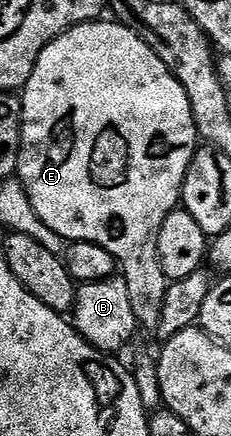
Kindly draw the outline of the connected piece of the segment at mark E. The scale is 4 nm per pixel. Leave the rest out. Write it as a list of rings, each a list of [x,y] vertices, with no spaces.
[[[97,20],[95,22],[83,22],[58,36],[45,48],[42,56],[38,56],[38,64],[34,64],[34,72],[30,80],[24,85],[22,91],[22,116],[20,117],[20,159],[18,160],[18,177],[23,182],[26,192],[30,196],[30,204],[34,212],[58,236],[64,238],[65,243],[89,242],[98,244],[114,256],[117,267],[122,271],[126,280],[126,288],[130,288],[130,305],[134,307],[137,327],[155,331],[160,313],[162,312],[162,300],[166,300],[169,280],[162,272],[162,264],[158,260],[158,232],[162,228],[162,220],[170,216],[172,210],[177,209],[182,202],[182,191],[186,172],[190,168],[192,158],[198,149],[198,135],[194,116],[190,108],[190,100],[186,96],[186,88],[178,84],[175,76],[162,64],[158,55],[141,40],[128,26],[121,26],[115,20]]]

